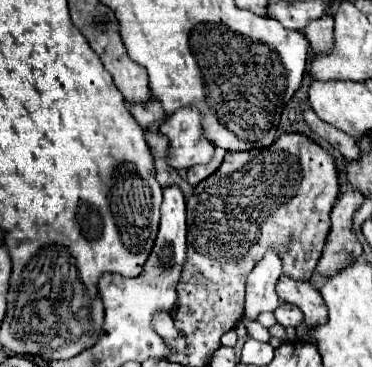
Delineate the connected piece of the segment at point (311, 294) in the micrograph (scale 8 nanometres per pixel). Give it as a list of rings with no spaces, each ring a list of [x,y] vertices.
[[[281,275],[277,283],[277,295],[281,301],[289,301],[297,305],[303,311],[305,323],[309,327],[317,327],[327,321],[327,307],[323,303],[323,297],[311,283],[295,281],[289,279],[287,275]]]

